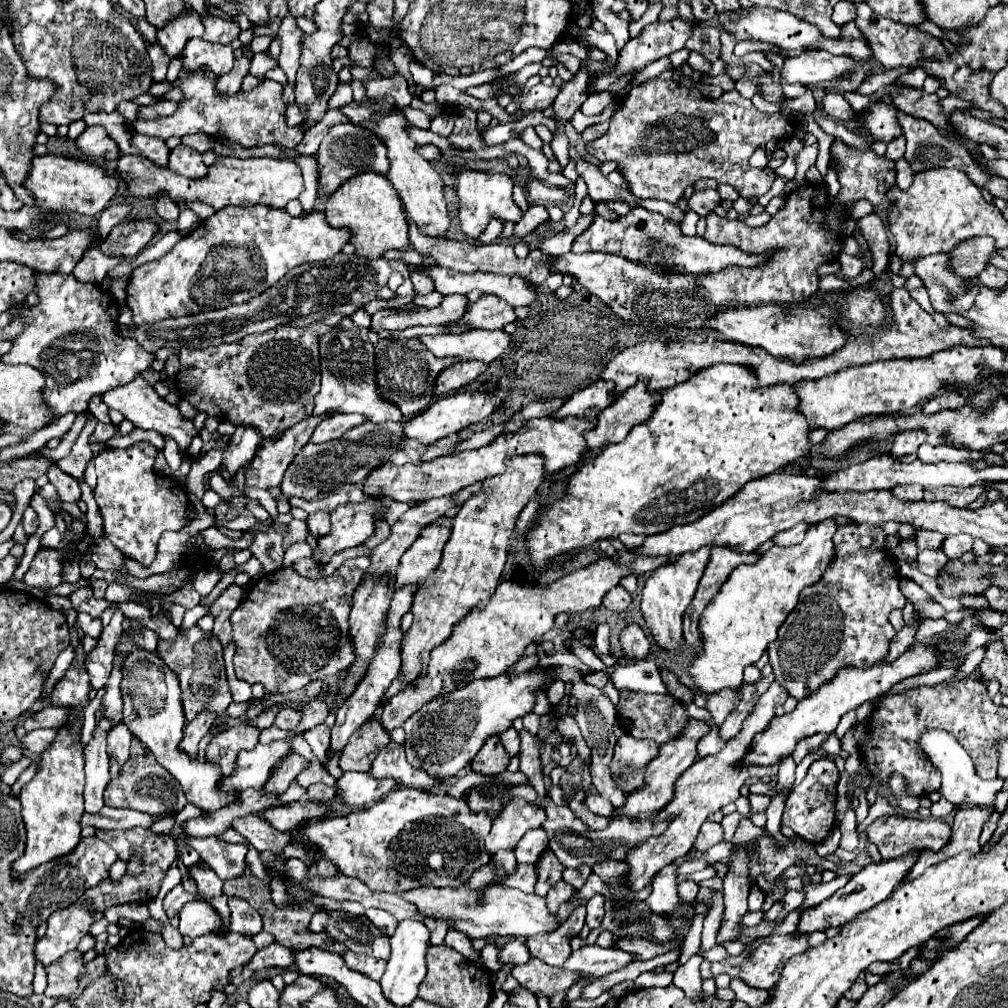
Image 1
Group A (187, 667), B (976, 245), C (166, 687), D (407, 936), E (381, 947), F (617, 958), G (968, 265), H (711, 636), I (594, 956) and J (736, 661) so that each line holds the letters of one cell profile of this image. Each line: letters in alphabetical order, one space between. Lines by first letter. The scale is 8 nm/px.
A
B G
C
D
E
F I
H J

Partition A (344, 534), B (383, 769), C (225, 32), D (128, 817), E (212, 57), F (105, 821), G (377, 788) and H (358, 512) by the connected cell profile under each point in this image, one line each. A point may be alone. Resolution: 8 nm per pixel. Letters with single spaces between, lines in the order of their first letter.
A H
B
C
D F
E
G

